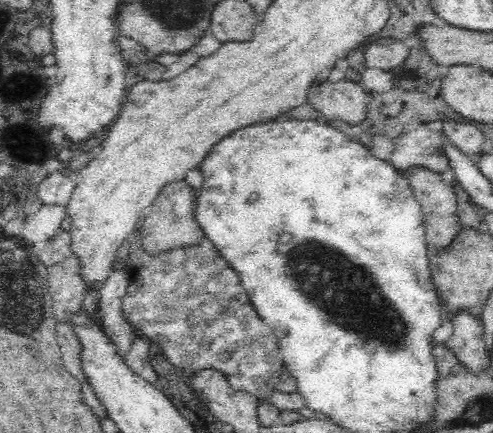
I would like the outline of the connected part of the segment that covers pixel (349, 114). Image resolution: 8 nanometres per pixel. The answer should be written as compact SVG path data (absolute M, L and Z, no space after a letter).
M346 78L336 83L329 83L326 79L309 87L307 101L326 121L341 119L350 125L356 125L366 117L367 92L359 83Z

